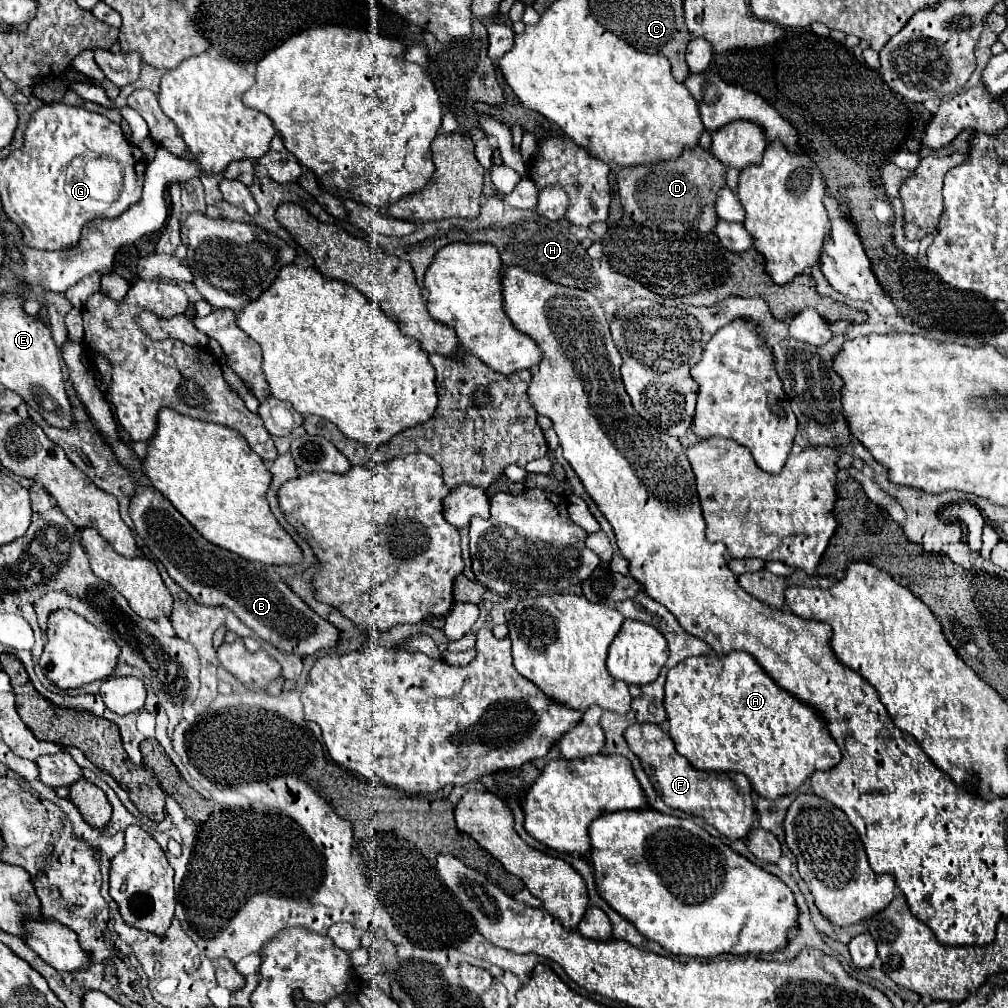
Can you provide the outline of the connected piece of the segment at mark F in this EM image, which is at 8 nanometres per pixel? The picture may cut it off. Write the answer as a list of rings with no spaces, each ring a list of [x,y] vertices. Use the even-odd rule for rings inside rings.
[[[635,724],[625,732],[631,752],[639,758],[643,770],[651,778],[655,790],[671,808],[701,816],[709,826],[715,826],[729,840],[743,840],[753,830],[755,802],[751,798],[751,784],[737,772],[697,772],[687,758],[677,754],[673,740],[657,724]]]

